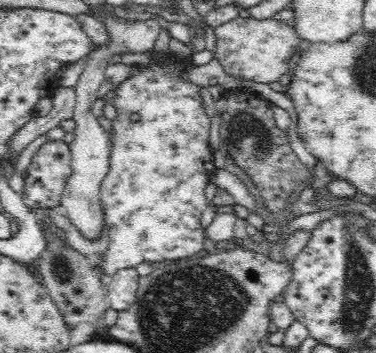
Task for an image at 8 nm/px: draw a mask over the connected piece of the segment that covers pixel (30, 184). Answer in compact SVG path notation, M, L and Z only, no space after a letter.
M47 139L35 147L23 169L23 194L21 201L29 208L51 208L59 205L65 180L71 173L70 153L67 143L61 139Z

